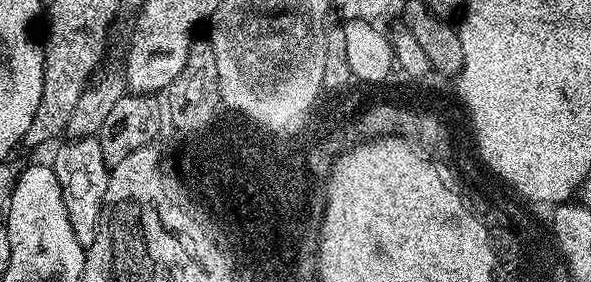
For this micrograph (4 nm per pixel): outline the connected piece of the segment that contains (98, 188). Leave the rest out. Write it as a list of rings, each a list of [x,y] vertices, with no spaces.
[[[100,137],[75,138],[61,143],[62,146],[53,154],[51,165],[55,180],[59,180],[59,188],[63,192],[63,204],[67,208],[71,228],[75,231],[75,240],[79,240],[79,244],[87,248],[95,240],[111,167],[103,160]]]

